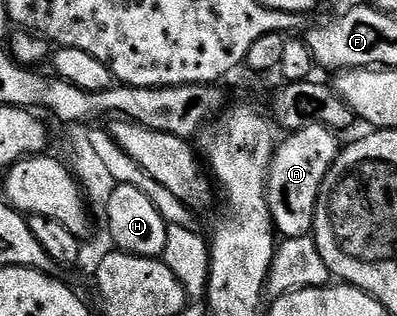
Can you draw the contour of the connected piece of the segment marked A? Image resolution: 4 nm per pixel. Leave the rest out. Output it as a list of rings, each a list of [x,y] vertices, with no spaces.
[[[307,123],[303,129],[295,129],[289,134],[287,141],[279,140],[274,150],[274,158],[270,160],[270,173],[266,179],[266,202],[270,208],[271,222],[283,238],[305,237],[313,230],[314,212],[316,211],[316,199],[320,187],[326,178],[326,172],[332,167],[332,163],[338,157],[340,142],[335,134],[325,125]]]

